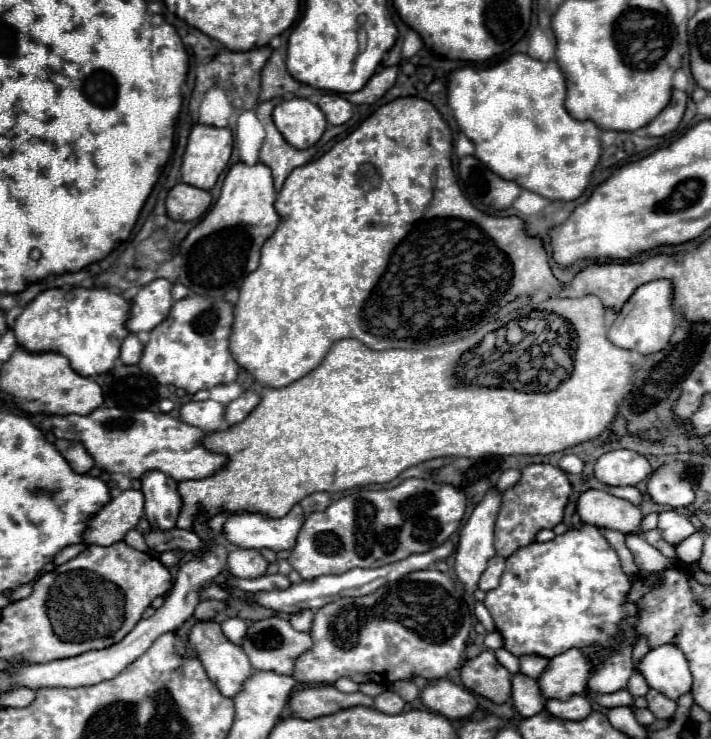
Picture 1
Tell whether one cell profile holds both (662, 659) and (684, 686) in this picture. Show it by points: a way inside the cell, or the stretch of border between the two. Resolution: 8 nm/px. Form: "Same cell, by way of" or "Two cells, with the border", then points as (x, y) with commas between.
Same cell, by way of (677, 669)

